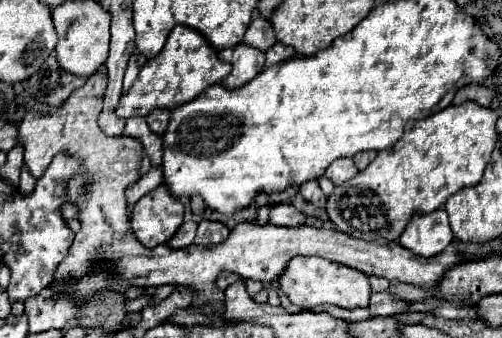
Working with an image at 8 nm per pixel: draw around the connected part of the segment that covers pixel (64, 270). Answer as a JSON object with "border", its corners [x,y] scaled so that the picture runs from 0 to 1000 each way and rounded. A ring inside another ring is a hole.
{"border":[[[189,216],[173,234],[165,257],[145,269],[145,281],[98,340],[58,328],[38,370],[38,429],[46,435],[46,476],[58,512],[78,530],[98,494],[110,453],[129,447],[165,488],[133,536],[129,571],[133,595],[153,612],[161,678],[149,695],[149,713],[137,737],[137,754],[114,790],[114,831],[129,837],[141,825],[169,820],[189,784],[213,784],[225,825],[249,825],[269,849],[317,849],[317,843],[361,843],[388,867],[380,902],[404,908],[420,902],[424,920],[440,926],[444,861],[432,855],[428,831],[440,802],[476,808],[484,825],[504,825],[520,837],[552,831],[576,778],[592,754],[631,754],[703,796],[723,802],[727,814],[767,820],[775,831],[791,825],[827,849],[871,849],[882,814],[930,772],[926,754],[898,719],[878,754],[863,766],[835,760],[795,719],[775,719],[771,707],[747,707],[743,719],[703,707],[671,678],[627,678],[616,666],[604,672],[552,672],[552,666],[512,666],[500,654],[468,666],[456,707],[436,725],[376,725],[369,737],[341,737],[333,725],[289,737],[273,719],[253,636],[253,583],[249,565],[257,547],[281,530],[277,494],[285,464],[285,429],[273,411],[213,405],[193,376],[193,346],[205,311],[205,275],[213,234],[201,216]]]}

